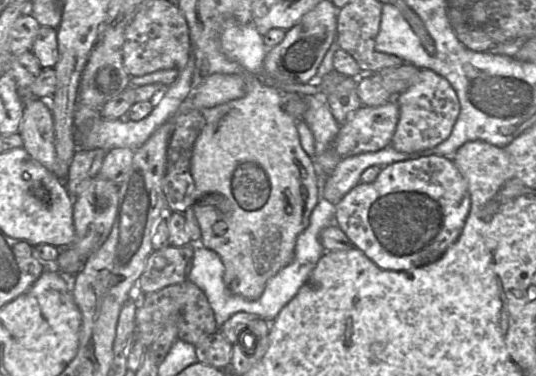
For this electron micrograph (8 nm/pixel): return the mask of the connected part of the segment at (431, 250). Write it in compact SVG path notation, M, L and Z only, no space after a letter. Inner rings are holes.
M429 155L384 166L375 181L357 184L335 204L334 223L378 267L385 270L410 270L437 260L456 242L470 206L467 182L452 157Z

